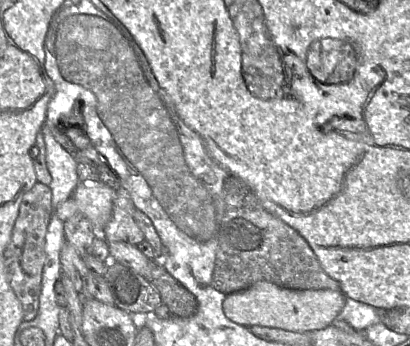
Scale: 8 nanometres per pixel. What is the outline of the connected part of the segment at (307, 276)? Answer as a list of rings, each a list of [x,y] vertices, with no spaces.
[[[229,175],[223,186],[224,216],[213,271],[213,286],[229,295],[259,281],[295,290],[341,291],[339,282],[322,268],[309,243],[295,229],[264,208],[251,187]]]

